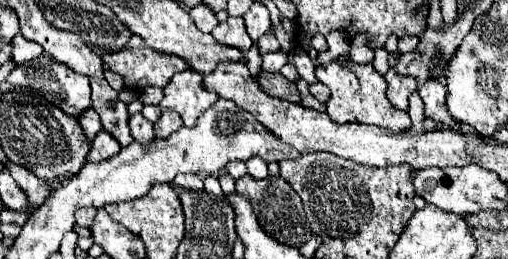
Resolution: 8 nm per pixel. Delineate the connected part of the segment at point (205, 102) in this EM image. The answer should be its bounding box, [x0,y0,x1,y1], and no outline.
[159,71,219,127]

